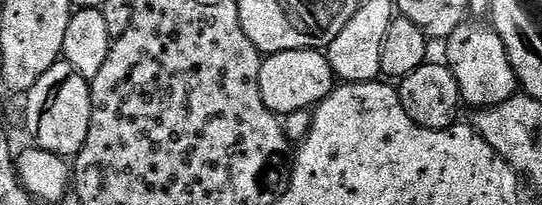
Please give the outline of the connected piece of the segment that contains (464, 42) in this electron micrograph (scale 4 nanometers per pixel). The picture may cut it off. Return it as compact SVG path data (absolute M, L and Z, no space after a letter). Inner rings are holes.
M466 22L460 24L449 39L444 41L444 63L453 72L455 82L461 91L462 101L466 105L473 104L474 109L495 107L507 102L519 92L517 75L513 72L511 62L507 58L507 50L492 27L485 28L481 22ZM475 23L475 24L472 24Z

